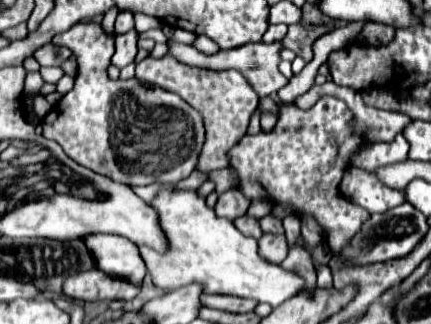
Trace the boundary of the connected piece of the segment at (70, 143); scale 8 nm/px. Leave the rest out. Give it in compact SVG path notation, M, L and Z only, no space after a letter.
M79 22L61 36L57 34L55 44L61 44L75 54L79 62L79 70L73 88L41 120L43 136L55 140L65 150L65 154L69 154L69 158L73 158L81 166L97 174L105 174L113 182L123 182L129 186L147 186L153 182L159 184L179 182L195 170L199 152L205 142L203 118L177 94L167 92L159 86L143 84L137 78L117 80L117 82L109 80L107 66L111 64L115 52L115 38L116 36L107 36L103 28L95 22Z

